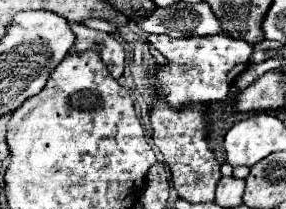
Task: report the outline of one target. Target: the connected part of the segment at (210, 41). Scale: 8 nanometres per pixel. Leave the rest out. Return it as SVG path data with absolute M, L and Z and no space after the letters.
M149 34L147 42L159 50L169 64L167 66L153 66L153 70L147 68L147 72L151 74L149 78L155 82L155 92L163 94L171 106L183 106L189 102L217 102L217 100L225 100L227 92L233 84L233 80L249 66L249 58L253 48L243 42L243 40L233 40L225 34L215 34L215 36L191 36L191 38L171 38L171 36L163 36L163 34Z

